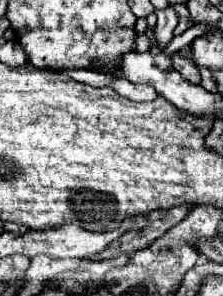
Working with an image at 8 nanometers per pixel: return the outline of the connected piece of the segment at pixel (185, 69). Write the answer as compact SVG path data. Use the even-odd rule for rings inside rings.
M175 51L175 53L171 55L171 61L173 61L173 69L179 71L187 81L191 81L191 83L201 83L199 69L195 67L195 63L193 63L187 55L183 55L181 51Z

